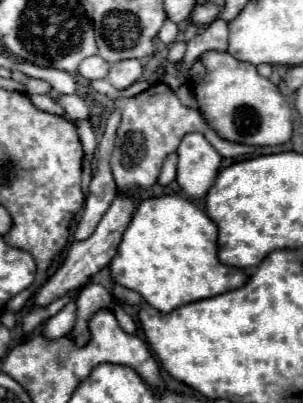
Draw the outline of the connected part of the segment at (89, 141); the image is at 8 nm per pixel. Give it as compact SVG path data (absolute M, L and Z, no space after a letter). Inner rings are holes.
M86 120L76 122L78 135L85 153L85 158L88 160L93 159L93 154L97 147L97 140L90 122Z

